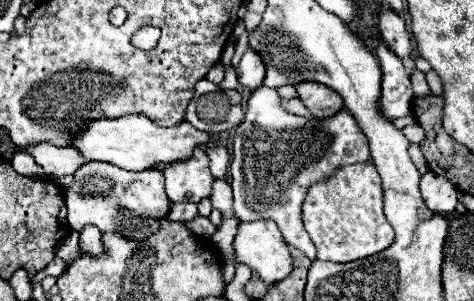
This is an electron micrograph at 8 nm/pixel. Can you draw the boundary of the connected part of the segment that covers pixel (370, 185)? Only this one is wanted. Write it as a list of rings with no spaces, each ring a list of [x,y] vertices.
[[[371,162],[341,166],[333,172],[333,176],[325,178],[323,182],[311,184],[307,190],[307,196],[303,200],[303,222],[317,248],[317,258],[331,260],[331,262],[353,262],[353,260],[373,256],[373,254],[389,248],[395,240],[395,232],[383,214],[381,178],[375,176],[375,168],[371,166]]]

